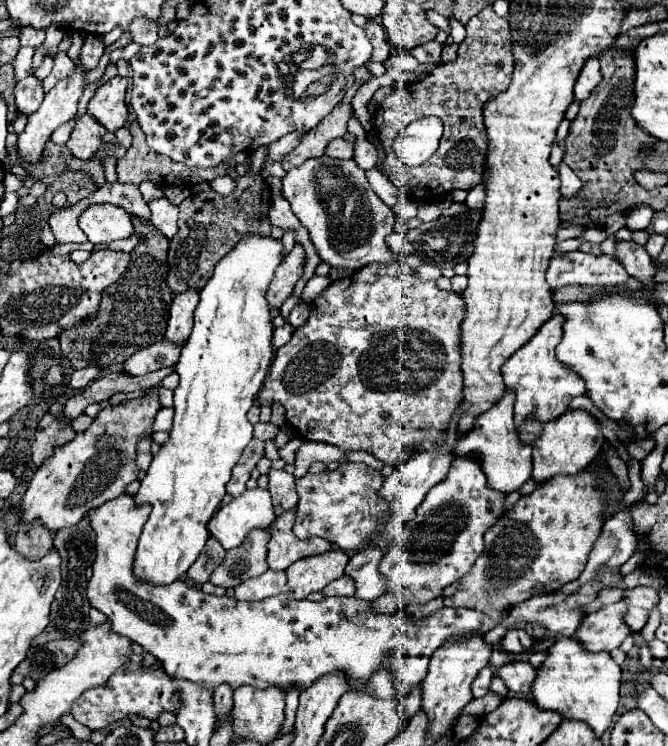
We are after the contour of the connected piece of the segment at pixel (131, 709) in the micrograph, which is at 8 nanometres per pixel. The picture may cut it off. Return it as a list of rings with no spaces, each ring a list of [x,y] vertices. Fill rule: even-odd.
[[[162,668],[156,672],[122,672],[112,674],[106,686],[100,686],[98,690],[86,690],[86,694],[82,694],[82,698],[78,698],[74,704],[72,716],[90,730],[98,730],[108,722],[122,720],[130,714],[140,714],[154,720],[164,710],[174,712],[174,702],[178,702],[178,690],[174,690],[174,682]]]

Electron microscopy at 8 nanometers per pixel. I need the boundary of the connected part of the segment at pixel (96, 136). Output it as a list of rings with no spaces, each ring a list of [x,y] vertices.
[[[84,114],[76,118],[70,140],[66,142],[66,148],[80,160],[92,158],[92,154],[102,146],[110,142],[117,143],[115,134],[110,134],[98,120],[94,120],[90,114]]]

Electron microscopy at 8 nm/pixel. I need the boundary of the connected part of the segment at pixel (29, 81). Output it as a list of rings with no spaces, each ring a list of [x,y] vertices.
[[[28,76],[24,80],[20,80],[14,88],[14,94],[16,94],[16,108],[30,116],[38,110],[38,106],[42,104],[44,100],[44,90],[42,90],[42,80],[38,80],[36,76]]]

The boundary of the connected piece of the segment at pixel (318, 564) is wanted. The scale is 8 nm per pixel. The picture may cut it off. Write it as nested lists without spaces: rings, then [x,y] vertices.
[[[330,550],[320,556],[310,556],[294,562],[288,574],[288,596],[294,600],[304,600],[310,592],[322,590],[332,580],[344,576],[344,568],[350,562],[344,550]]]

